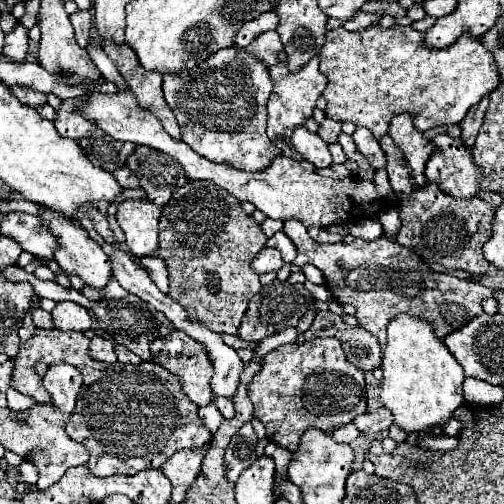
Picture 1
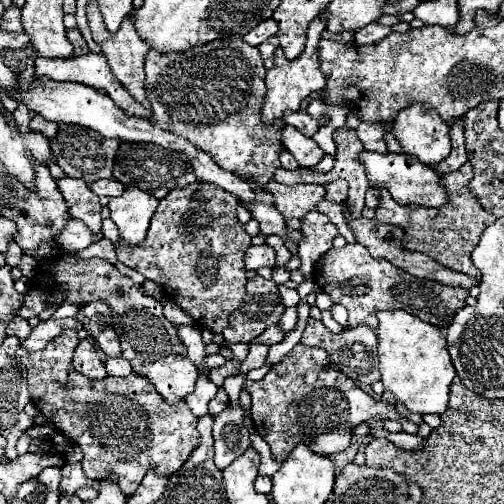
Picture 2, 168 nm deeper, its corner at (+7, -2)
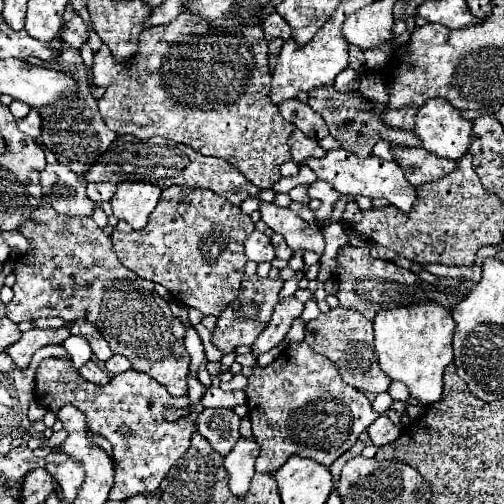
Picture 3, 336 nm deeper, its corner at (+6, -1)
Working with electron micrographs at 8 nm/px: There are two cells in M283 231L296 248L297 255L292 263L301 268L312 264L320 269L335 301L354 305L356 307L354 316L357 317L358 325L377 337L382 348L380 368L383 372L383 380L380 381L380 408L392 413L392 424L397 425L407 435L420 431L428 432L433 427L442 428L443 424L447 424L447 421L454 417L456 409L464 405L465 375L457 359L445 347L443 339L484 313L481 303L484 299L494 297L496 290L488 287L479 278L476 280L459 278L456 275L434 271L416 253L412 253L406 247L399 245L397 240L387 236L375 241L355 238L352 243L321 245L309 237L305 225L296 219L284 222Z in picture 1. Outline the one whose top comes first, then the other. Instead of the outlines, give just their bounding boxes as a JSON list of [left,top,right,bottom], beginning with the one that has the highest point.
[[283,219,496,348],[379,314,464,433]]

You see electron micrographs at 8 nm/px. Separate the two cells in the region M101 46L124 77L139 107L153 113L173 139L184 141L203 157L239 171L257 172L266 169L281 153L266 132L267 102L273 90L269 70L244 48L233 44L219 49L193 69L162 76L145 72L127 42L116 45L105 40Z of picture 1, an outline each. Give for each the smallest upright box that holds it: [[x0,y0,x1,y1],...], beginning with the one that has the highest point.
[[101,40,181,141],[163,47,281,172]]

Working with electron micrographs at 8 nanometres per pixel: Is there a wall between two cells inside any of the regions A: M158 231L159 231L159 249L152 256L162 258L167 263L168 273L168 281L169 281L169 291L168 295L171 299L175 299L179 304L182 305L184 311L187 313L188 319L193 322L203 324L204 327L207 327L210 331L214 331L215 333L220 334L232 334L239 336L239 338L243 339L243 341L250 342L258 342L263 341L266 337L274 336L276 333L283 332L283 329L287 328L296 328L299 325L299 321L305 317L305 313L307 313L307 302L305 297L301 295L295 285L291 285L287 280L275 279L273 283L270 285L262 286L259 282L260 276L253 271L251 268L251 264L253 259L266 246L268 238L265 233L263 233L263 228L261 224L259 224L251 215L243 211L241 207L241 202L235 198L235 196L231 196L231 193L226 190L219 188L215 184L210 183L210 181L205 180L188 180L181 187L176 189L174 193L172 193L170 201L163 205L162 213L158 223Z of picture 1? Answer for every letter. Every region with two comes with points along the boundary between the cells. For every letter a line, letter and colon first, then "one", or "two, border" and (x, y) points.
A: two, border (261, 285), (246, 306), (238, 325), (238, 335)

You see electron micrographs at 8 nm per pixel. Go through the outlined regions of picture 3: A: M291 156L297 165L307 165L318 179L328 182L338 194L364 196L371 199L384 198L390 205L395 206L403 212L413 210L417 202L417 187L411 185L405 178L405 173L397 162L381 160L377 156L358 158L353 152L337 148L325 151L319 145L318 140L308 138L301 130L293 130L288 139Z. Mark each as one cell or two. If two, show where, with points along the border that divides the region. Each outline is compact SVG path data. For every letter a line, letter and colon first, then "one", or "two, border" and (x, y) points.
A: two, border (327, 151), (322, 157), (309, 157), (302, 163)

